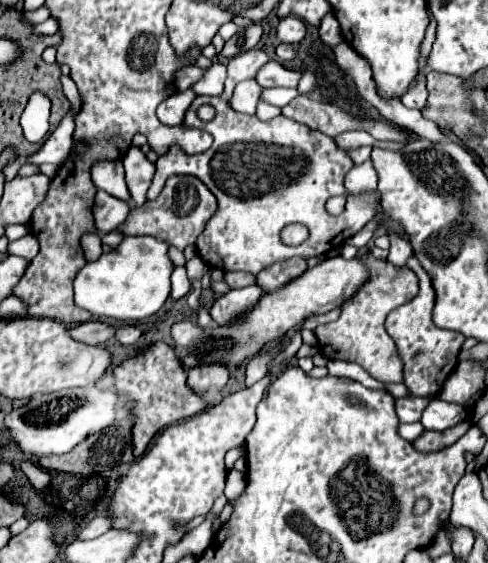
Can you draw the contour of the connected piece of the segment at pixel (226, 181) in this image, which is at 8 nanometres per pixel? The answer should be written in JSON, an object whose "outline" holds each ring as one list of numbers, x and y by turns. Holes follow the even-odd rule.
{"outline":[[251,49,243,55,235,55,229,61,223,95,221,97,197,97,191,103,189,111,185,113,185,121,183,121,183,125,187,125,187,127,199,127,199,129,205,129,207,133,211,133,213,135,211,149,207,149,205,153,197,153,197,155,185,155,179,147,171,147,169,153,165,153,163,157,157,159,157,163,155,163,157,173,155,173,151,187,149,187,149,193,147,193,147,199,155,199,159,195,159,191,163,189,163,183,171,175,189,173,189,175,199,177,219,201,217,213,211,217,205,231,197,239,199,257,203,261,207,261,211,267,225,269,225,271,247,271,253,275,257,275,259,271,263,271,265,267,273,265,273,263,287,261,295,255,303,257,303,259,327,255,329,251,339,249,349,237,353,237,365,223,369,223,375,217,375,205,369,205,365,201,367,197,347,197,347,205,345,205,345,211,341,215,333,217,327,213,327,209,325,209,327,199,333,195,343,195,343,177,347,175,347,169,353,167,351,157,347,157,347,153,341,147,337,147,333,137,327,137,319,131,309,129,303,123,297,123,297,121,281,117,281,115,263,123,255,115,243,115,243,113,237,113,231,109,229,97,231,97,237,81,253,79,257,75,257,71,267,61,269,61,269,57,261,49],[201,105,215,107,215,117,211,121,203,121,197,117,197,109],[289,223,307,225,309,227,309,239,297,247,283,245,279,239,279,231]]}

